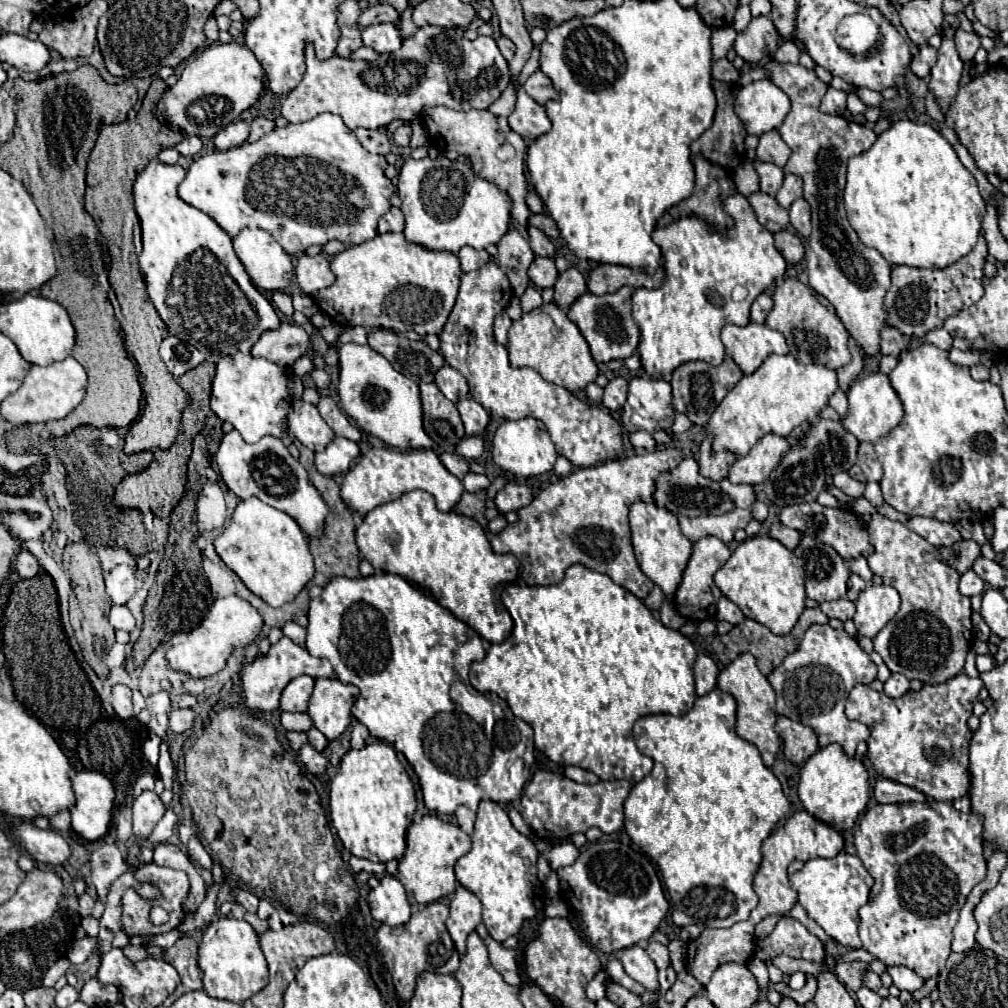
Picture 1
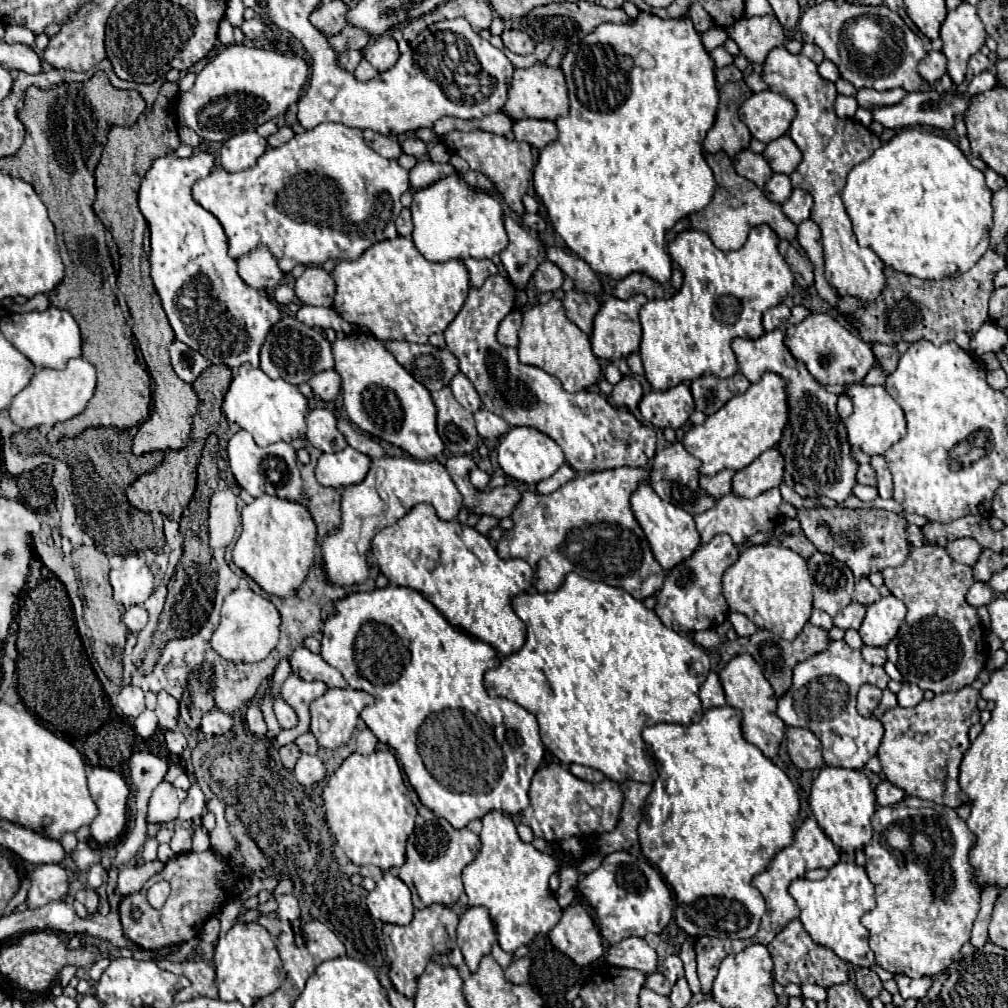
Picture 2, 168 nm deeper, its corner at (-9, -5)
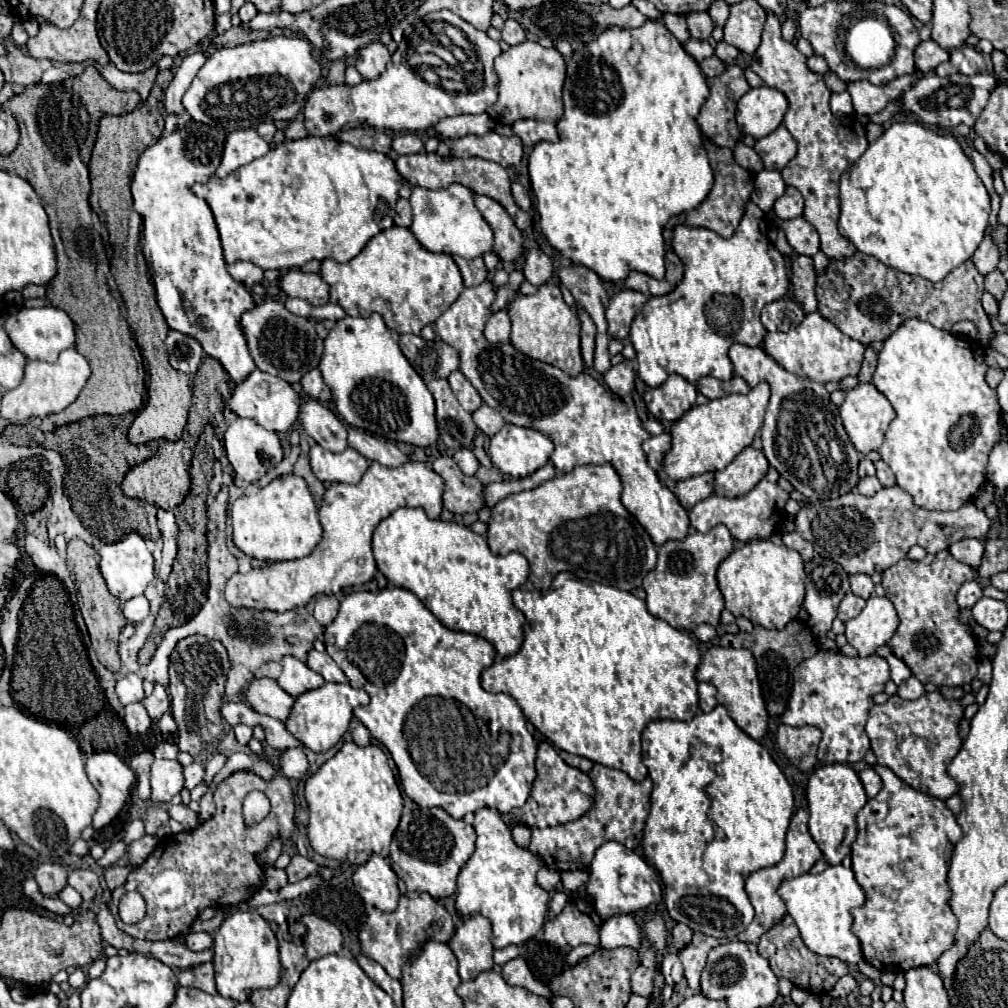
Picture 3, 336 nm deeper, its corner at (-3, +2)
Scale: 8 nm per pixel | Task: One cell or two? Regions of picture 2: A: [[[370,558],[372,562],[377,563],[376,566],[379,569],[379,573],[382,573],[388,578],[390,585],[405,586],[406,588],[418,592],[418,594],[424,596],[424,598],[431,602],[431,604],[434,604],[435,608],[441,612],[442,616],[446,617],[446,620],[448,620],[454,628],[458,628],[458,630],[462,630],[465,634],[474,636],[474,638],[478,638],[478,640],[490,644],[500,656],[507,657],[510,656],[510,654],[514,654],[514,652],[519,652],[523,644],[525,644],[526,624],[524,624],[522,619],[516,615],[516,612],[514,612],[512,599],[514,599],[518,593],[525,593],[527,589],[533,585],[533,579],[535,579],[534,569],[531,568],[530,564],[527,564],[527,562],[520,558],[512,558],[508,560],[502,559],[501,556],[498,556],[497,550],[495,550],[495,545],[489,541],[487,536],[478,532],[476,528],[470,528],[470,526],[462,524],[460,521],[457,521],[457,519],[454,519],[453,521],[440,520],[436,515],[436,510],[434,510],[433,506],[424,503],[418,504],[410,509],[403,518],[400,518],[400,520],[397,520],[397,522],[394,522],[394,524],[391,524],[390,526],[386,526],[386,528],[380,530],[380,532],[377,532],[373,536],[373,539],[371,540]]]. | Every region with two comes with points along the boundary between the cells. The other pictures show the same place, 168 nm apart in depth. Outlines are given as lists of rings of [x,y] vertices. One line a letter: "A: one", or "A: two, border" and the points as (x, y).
A: one

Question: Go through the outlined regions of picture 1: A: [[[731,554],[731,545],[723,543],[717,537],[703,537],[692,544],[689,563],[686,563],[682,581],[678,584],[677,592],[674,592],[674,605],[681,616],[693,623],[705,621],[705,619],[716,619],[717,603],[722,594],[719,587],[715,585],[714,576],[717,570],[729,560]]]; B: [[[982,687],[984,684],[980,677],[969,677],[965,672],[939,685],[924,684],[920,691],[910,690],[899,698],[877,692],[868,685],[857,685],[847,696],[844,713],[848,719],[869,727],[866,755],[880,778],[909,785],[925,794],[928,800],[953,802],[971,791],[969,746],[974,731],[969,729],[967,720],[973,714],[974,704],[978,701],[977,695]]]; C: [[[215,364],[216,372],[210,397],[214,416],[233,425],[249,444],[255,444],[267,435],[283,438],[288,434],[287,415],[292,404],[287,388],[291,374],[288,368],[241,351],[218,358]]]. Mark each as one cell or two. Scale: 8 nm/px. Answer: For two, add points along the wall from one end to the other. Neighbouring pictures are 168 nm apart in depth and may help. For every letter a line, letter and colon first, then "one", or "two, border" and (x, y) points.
A: one
B: one
C: one

